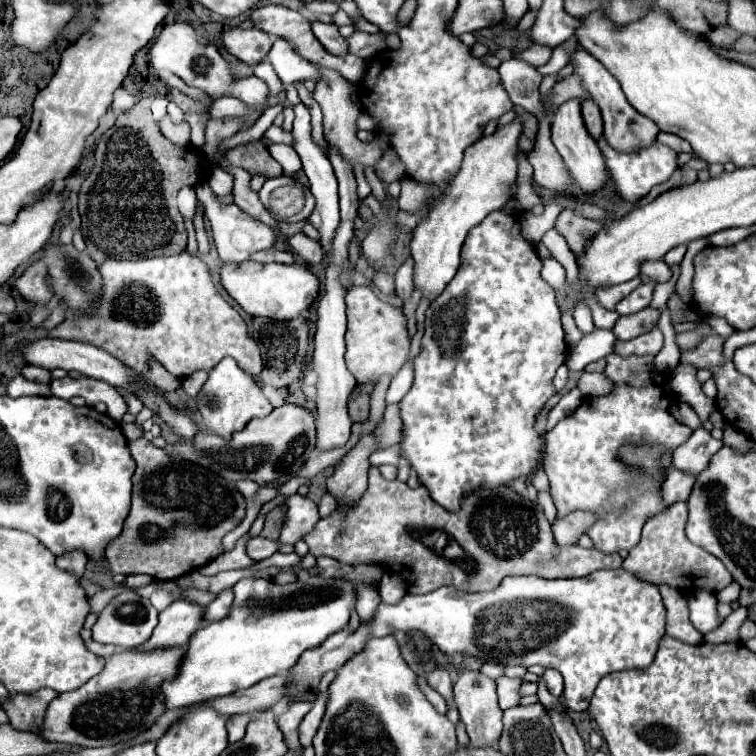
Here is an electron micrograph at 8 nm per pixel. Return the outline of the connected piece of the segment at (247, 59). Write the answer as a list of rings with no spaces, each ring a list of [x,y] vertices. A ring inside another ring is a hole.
[[[229,28],[221,32],[221,42],[227,48],[229,54],[239,58],[245,64],[257,64],[261,62],[267,52],[273,46],[273,38],[257,28],[241,30],[241,28]]]

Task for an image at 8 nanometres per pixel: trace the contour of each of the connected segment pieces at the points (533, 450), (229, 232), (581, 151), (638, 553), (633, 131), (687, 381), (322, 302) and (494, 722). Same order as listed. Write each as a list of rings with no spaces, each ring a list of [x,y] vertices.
[[[495,210],[481,224],[477,224],[475,228],[469,230],[469,236],[467,236],[463,250],[461,250],[459,272],[447,284],[445,292],[437,300],[433,300],[431,306],[427,308],[425,334],[421,338],[421,354],[413,362],[415,364],[415,382],[413,382],[413,388],[399,402],[401,418],[403,418],[401,454],[403,454],[403,458],[407,458],[411,462],[411,466],[417,472],[421,484],[429,488],[431,498],[447,510],[459,510],[461,496],[465,496],[467,492],[473,492],[475,488],[481,488],[481,486],[495,488],[499,484],[511,484],[515,478],[529,478],[539,466],[541,452],[543,452],[543,440],[533,428],[535,418],[541,412],[541,408],[545,406],[545,402],[555,394],[553,384],[551,384],[553,376],[555,376],[557,368],[567,360],[567,354],[569,354],[569,346],[565,342],[563,328],[561,328],[561,312],[559,312],[557,302],[555,302],[555,292],[541,278],[541,268],[543,268],[543,262],[537,256],[535,244],[527,242],[521,236],[519,218],[511,216],[511,214],[503,214],[503,210]]]
[[[201,182],[199,186],[194,186],[199,202],[205,206],[205,214],[211,222],[211,230],[213,230],[213,238],[219,250],[219,256],[223,262],[229,264],[241,264],[245,260],[249,260],[249,254],[259,252],[259,250],[267,250],[277,242],[277,234],[273,228],[269,228],[267,224],[251,218],[247,212],[243,212],[237,204],[231,206],[223,206],[215,200],[215,194],[211,192],[208,182]]]
[[[569,100],[567,104],[561,104],[555,110],[551,132],[553,132],[553,144],[555,144],[557,152],[561,154],[567,170],[571,172],[575,184],[585,194],[593,194],[593,192],[601,190],[603,184],[605,184],[605,180],[607,180],[605,160],[603,160],[603,156],[599,152],[597,142],[591,138],[591,134],[587,132],[585,124],[583,124],[583,118],[581,118],[581,102],[579,100]]]
[[[675,502],[659,516],[647,520],[647,524],[643,526],[641,542],[629,550],[627,558],[623,560],[623,568],[635,572],[641,580],[653,584],[669,584],[677,590],[687,590],[687,588],[707,588],[711,592],[723,590],[727,584],[733,582],[733,576],[721,564],[719,558],[689,542],[689,538],[685,536],[685,524],[687,524],[685,502]]]
[[[577,48],[577,52],[571,56],[571,60],[575,62],[575,72],[579,72],[581,80],[583,80],[583,86],[587,88],[587,92],[591,94],[591,98],[597,102],[601,114],[603,114],[603,122],[605,122],[605,130],[603,130],[603,136],[605,140],[621,150],[621,152],[631,152],[631,148],[643,148],[643,146],[649,146],[655,142],[657,134],[659,134],[659,128],[653,120],[649,120],[647,116],[639,114],[625,98],[619,82],[609,74],[609,70],[599,62],[595,60],[587,50],[583,48]]]
[[[679,364],[671,372],[671,390],[677,394],[681,402],[687,402],[704,423],[709,414],[715,410],[715,400],[707,398],[701,390],[701,382],[697,380],[697,368],[691,364]]]
[[[327,268],[325,292],[317,304],[317,332],[315,332],[315,354],[313,366],[317,372],[317,450],[333,450],[337,446],[345,446],[351,438],[353,420],[347,410],[349,396],[357,386],[355,376],[349,372],[345,364],[345,290],[337,280],[339,268]]]
[[[463,670],[455,682],[455,704],[461,716],[461,722],[467,728],[467,734],[471,738],[471,746],[475,748],[485,748],[485,746],[495,746],[501,730],[503,730],[503,722],[501,722],[501,708],[497,704],[497,690],[495,690],[495,682],[491,678],[481,676],[479,672],[471,672],[471,670]]]

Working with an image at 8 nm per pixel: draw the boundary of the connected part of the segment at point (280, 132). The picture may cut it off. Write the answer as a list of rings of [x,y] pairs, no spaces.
[[[271,126],[271,128],[265,132],[265,138],[273,140],[273,142],[287,142],[287,144],[289,144],[289,140],[294,141],[291,132],[287,133],[283,128],[277,128],[277,126]]]

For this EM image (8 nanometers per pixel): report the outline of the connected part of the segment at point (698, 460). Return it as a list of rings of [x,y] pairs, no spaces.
[[[697,428],[691,438],[673,452],[673,466],[687,474],[697,476],[707,468],[711,456],[723,446],[721,440],[715,440],[705,428]]]

